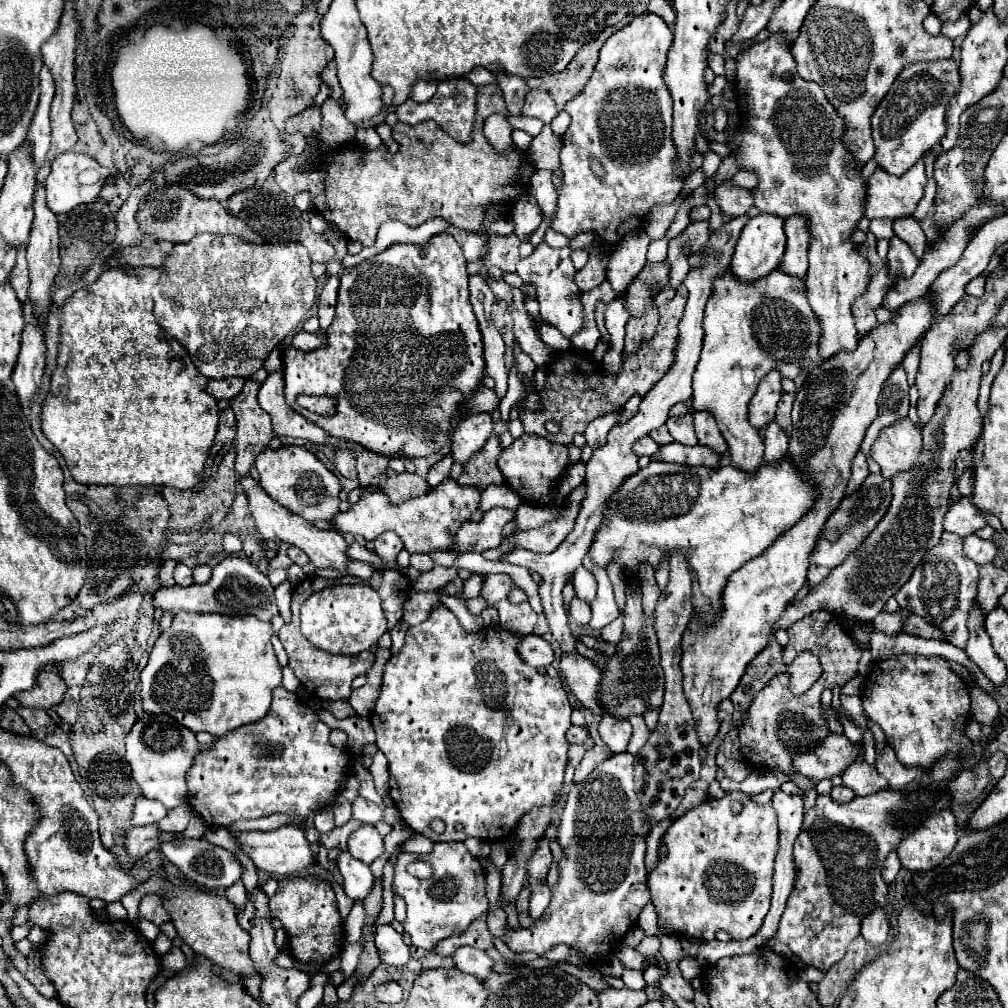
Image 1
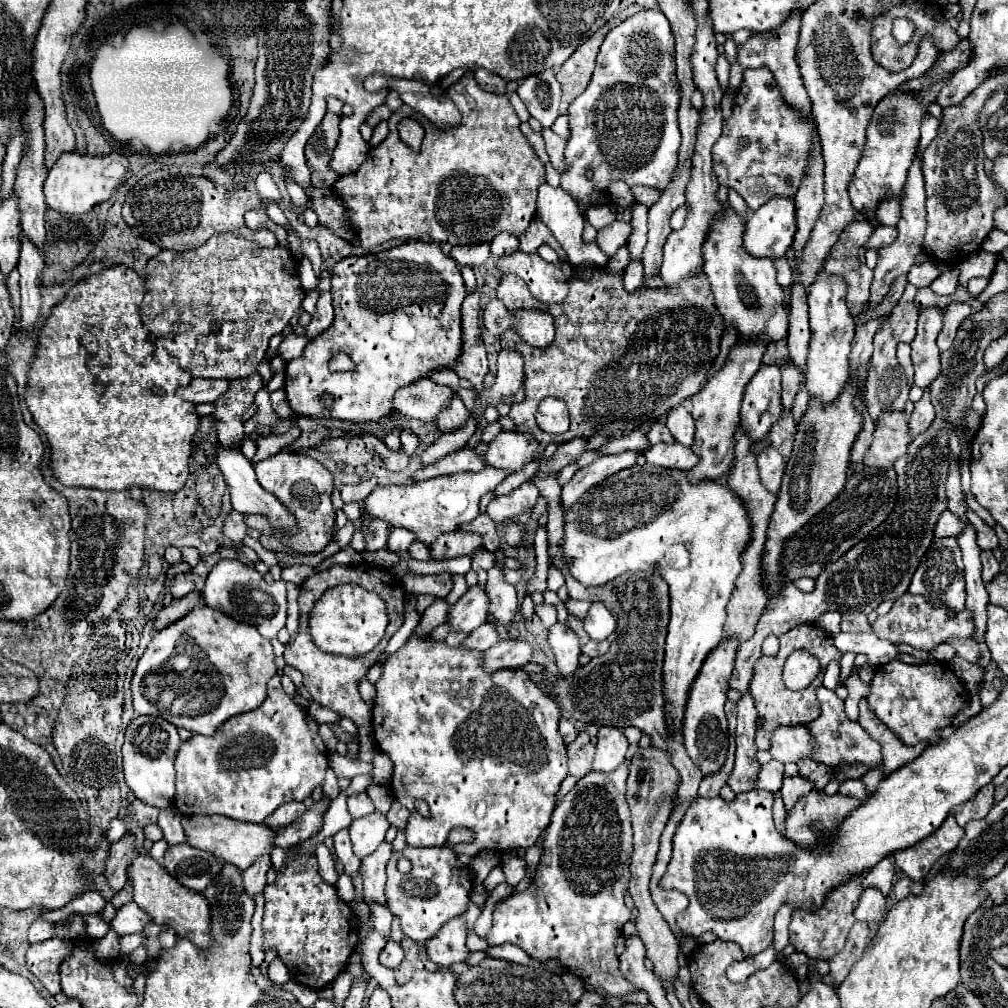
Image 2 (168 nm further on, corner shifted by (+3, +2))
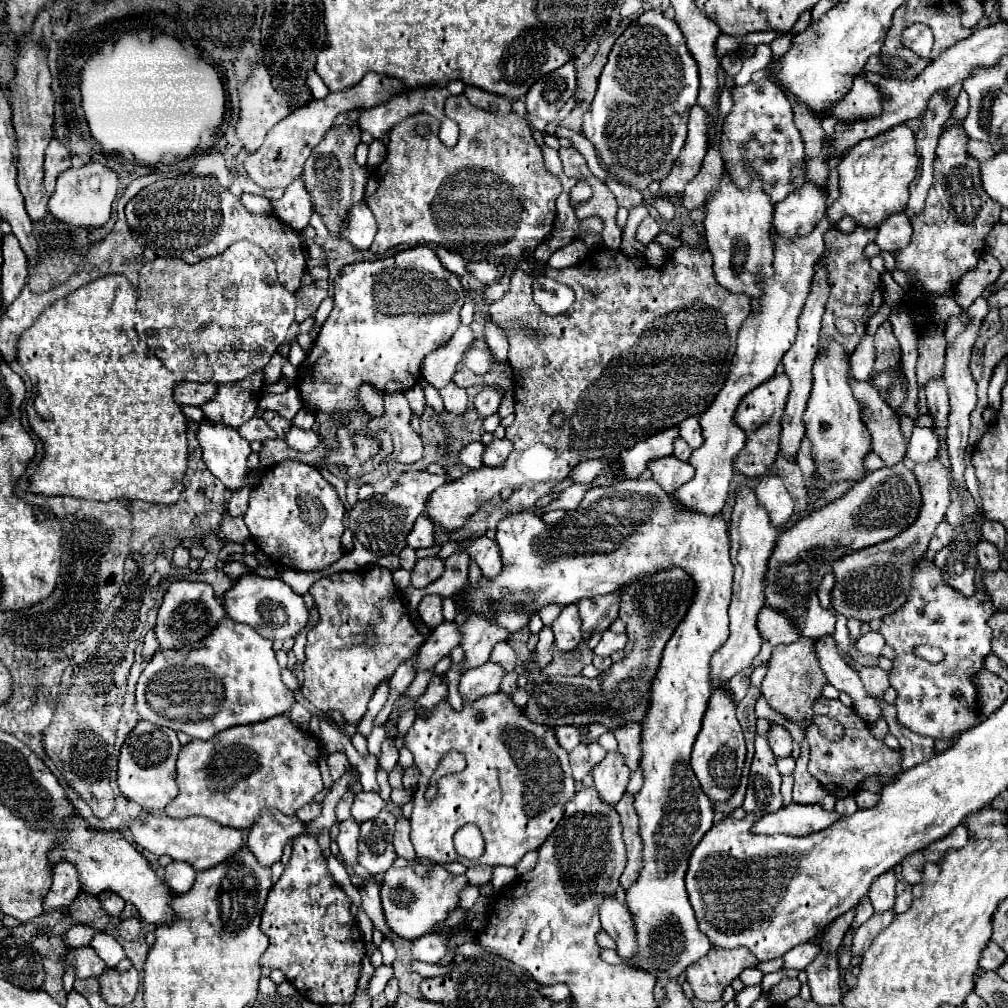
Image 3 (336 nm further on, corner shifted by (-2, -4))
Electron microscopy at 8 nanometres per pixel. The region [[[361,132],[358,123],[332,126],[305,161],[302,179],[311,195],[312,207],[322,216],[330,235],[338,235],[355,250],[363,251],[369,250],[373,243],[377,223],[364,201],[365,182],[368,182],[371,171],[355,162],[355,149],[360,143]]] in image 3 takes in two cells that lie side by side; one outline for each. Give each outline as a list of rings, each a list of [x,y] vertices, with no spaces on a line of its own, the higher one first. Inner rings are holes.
[[[358,123],[332,126],[304,164],[302,179],[305,188],[311,195],[314,211],[322,216],[330,235],[338,235],[348,208],[364,199],[365,182],[368,182],[371,171],[355,162],[355,149],[360,143],[361,132]]]
[[[363,200],[352,204],[341,221],[338,237],[349,242],[355,250],[369,250],[377,233],[377,223],[371,209]]]

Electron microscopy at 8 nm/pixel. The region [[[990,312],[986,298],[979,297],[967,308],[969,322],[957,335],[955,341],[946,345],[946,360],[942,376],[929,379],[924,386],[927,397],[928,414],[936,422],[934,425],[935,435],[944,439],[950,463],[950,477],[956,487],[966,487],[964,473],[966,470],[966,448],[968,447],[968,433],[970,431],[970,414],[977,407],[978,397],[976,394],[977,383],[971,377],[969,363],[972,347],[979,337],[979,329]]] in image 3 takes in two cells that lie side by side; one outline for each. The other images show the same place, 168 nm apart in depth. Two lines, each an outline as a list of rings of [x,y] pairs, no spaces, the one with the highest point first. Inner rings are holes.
[[[979,297],[975,302],[967,308],[969,314],[969,322],[965,328],[957,335],[955,341],[946,345],[946,360],[944,364],[944,372],[942,377],[946,382],[950,398],[950,412],[948,414],[948,426],[946,428],[946,443],[947,453],[950,463],[950,477],[956,487],[966,487],[964,473],[966,470],[966,448],[968,447],[968,433],[970,431],[970,414],[977,407],[978,397],[976,394],[977,383],[971,377],[969,363],[972,352],[972,347],[975,345],[979,337],[979,329],[990,312],[990,307],[987,305],[986,298]]]
[[[936,376],[929,379],[924,390],[927,397],[928,414],[936,422],[934,425],[935,435],[940,439],[945,439],[950,412],[950,398],[944,377]]]

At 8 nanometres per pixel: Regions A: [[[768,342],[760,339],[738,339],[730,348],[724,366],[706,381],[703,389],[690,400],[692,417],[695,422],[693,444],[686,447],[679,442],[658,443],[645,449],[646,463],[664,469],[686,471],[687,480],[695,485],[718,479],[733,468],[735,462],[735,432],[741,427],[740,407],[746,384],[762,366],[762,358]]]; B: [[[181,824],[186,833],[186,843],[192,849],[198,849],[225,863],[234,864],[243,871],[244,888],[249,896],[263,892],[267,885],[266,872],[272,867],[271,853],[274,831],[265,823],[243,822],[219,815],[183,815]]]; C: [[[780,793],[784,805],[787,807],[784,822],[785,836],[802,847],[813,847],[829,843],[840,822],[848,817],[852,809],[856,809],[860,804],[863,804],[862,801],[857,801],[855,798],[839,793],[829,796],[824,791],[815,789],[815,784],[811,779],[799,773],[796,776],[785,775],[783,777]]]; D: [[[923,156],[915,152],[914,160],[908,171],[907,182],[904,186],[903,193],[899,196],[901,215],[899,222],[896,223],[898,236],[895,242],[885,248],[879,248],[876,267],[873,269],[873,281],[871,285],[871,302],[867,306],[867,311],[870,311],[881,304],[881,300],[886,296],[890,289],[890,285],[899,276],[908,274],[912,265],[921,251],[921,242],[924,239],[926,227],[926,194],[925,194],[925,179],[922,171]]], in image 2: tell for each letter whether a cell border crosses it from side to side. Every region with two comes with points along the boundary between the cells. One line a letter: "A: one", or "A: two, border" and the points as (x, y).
A: two, border (690, 447), (698, 457), (698, 460), (686, 471)
B: two, border (270, 855), (267, 852), (260, 855), (243, 871)
C: two, border (815, 789), (802, 795), (787, 808)
D: one

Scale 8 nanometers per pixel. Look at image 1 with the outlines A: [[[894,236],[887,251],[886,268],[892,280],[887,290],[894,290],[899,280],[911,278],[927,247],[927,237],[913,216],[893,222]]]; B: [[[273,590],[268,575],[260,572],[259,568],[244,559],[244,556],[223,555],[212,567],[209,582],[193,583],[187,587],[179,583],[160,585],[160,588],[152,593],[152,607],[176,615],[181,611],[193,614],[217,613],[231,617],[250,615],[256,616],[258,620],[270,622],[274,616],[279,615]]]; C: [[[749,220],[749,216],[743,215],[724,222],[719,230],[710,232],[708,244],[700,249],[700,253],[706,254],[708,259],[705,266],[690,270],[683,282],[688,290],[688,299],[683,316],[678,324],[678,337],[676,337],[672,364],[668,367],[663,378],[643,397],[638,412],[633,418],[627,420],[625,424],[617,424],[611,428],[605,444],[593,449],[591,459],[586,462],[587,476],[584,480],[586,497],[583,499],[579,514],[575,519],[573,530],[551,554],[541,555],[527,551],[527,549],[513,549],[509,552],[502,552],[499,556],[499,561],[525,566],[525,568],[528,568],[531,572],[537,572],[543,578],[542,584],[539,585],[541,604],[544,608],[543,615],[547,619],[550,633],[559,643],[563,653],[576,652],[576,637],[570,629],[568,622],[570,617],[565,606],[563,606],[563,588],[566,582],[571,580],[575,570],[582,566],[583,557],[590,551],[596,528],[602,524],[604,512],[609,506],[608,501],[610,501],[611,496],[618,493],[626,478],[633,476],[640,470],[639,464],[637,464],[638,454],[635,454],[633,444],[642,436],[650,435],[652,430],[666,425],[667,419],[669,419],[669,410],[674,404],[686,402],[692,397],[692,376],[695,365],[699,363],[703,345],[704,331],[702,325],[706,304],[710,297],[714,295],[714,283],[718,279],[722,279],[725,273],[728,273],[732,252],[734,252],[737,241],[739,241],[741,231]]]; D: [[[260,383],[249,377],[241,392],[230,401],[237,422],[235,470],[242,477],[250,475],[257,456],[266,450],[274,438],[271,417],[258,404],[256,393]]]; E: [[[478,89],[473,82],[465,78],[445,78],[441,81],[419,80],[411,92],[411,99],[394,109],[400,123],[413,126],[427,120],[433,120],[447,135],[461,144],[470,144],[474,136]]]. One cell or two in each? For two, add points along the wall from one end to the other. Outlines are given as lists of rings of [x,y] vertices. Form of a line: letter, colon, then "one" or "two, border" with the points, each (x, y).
A: two, border (895, 235), (900, 237), (910, 247), (919, 260)
B: one
C: one
D: one
E: two, border (438, 81), (436, 90), (426, 101), (411, 99)

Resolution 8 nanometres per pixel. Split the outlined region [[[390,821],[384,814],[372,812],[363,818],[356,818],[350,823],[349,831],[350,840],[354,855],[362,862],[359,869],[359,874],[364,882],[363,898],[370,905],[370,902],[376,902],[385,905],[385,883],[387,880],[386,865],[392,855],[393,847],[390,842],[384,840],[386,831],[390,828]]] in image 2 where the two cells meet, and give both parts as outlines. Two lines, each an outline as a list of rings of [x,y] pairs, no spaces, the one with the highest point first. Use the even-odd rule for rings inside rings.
[[[372,812],[363,818],[356,818],[350,823],[350,840],[354,855],[363,861],[363,858],[370,856],[376,851],[378,845],[383,842],[386,831],[390,828],[390,821],[384,814]]]
[[[383,840],[376,851],[363,858],[359,874],[364,882],[363,898],[370,905],[376,902],[385,905],[385,883],[387,880],[386,865],[392,855],[393,847],[390,842]]]

